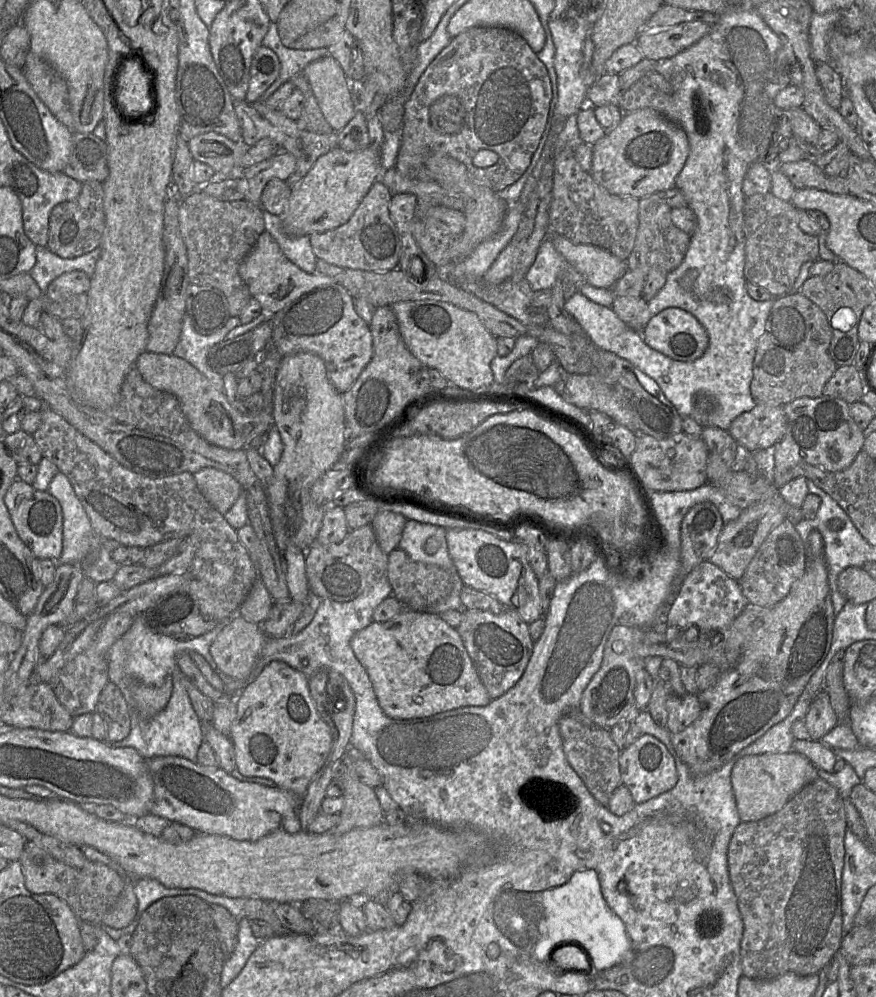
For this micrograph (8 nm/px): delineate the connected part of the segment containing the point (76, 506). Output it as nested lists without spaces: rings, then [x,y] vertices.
[[[58,472],[53,479],[51,480],[49,487],[47,489],[47,492],[49,492],[51,495],[53,495],[60,503],[61,509],[62,509],[62,515],[63,515],[63,536],[62,536],[62,554],[58,560],[56,560],[57,563],[68,563],[68,564],[80,564],[82,568],[82,561],[87,555],[90,544],[92,541],[92,528],[90,525],[90,520],[79,501],[78,497],[75,494],[75,491],[72,487],[72,484],[70,483],[69,479],[62,473]]]

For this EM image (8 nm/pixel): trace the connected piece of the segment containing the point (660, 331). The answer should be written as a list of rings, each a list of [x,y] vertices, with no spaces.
[[[670,307],[653,316],[642,331],[645,343],[654,350],[677,361],[691,362],[700,358],[708,348],[709,337],[705,327],[686,310]]]

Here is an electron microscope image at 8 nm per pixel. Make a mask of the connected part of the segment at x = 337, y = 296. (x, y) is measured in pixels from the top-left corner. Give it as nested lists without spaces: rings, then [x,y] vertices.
[[[341,284],[321,285],[302,295],[272,317],[272,342],[283,356],[312,353],[325,363],[327,376],[344,394],[355,383],[373,356],[373,337],[356,312],[354,298]]]

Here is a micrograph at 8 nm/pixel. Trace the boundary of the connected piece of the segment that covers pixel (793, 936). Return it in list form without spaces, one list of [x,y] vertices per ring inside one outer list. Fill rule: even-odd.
[[[820,777],[804,786],[776,813],[758,821],[741,821],[737,826],[728,847],[728,871],[744,924],[740,944],[743,976],[761,981],[790,972],[808,976],[832,961],[844,936],[842,875],[846,831],[844,799]]]

